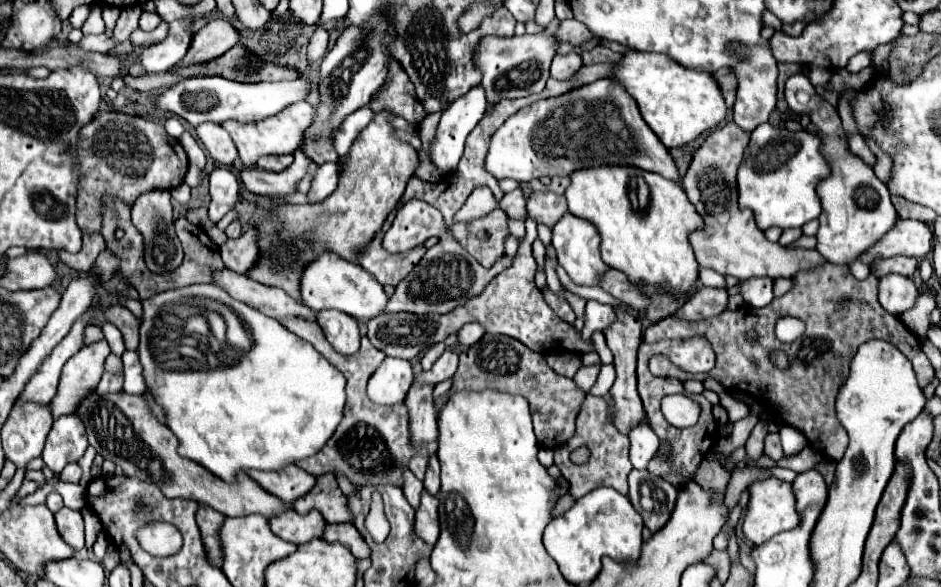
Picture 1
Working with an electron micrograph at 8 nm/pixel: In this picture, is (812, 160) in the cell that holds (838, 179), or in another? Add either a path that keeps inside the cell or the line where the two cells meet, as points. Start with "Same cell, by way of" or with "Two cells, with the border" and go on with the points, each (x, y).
Two cells, with the border (816, 133), (820, 138), (821, 154), (826, 158), (830, 168), (828, 178), (821, 180), (816, 187), (817, 196), (821, 201), (821, 213), (818, 219)

